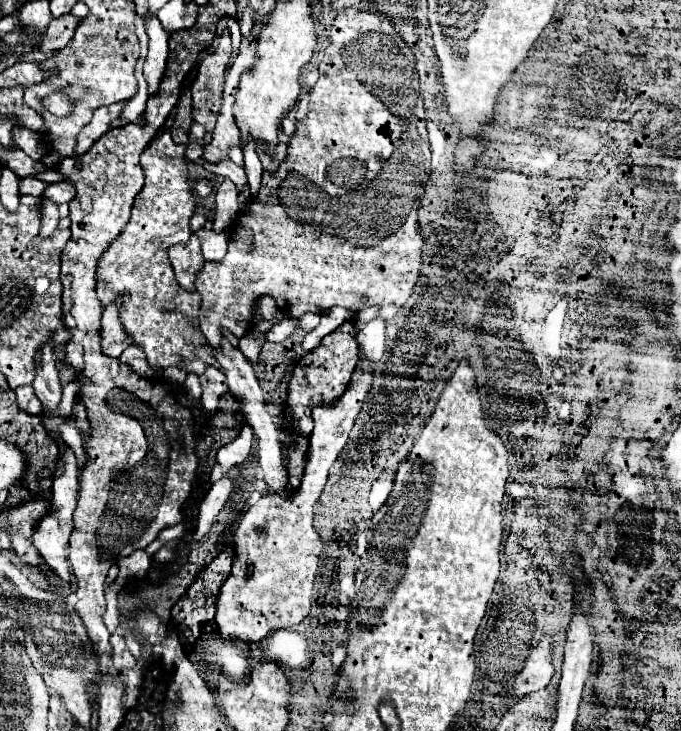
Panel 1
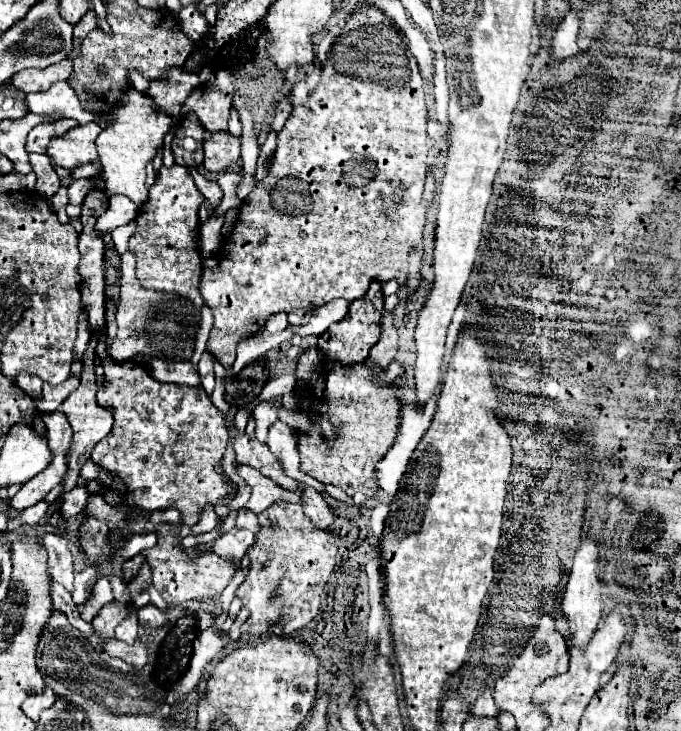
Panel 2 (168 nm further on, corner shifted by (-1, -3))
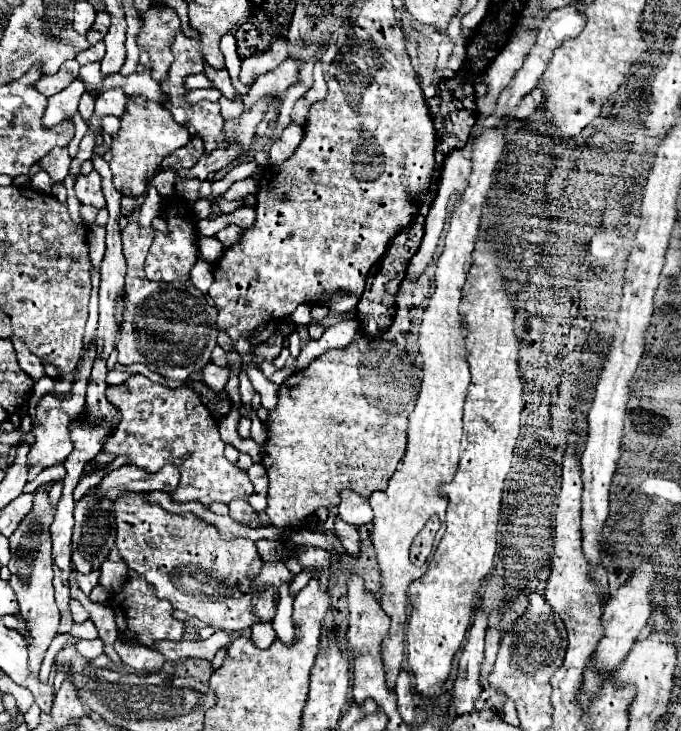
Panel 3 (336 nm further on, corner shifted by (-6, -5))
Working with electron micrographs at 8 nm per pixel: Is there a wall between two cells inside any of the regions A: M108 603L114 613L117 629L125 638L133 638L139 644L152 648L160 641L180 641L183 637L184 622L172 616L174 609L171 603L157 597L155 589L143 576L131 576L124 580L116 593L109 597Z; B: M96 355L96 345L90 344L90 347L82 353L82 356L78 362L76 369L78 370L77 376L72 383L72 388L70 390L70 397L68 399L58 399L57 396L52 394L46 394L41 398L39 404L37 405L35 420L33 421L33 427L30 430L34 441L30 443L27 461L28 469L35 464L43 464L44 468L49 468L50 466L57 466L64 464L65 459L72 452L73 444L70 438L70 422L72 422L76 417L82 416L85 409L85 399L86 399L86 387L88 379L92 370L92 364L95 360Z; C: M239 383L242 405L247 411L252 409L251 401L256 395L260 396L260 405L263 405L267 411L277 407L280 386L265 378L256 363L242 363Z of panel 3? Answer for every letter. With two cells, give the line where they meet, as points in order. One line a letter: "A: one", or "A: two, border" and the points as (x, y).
A: one
B: one
C: two, border (240, 369), (248, 376), (256, 394)

